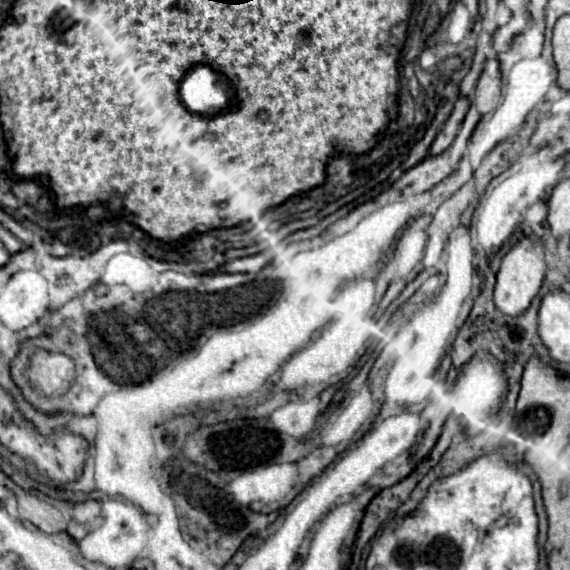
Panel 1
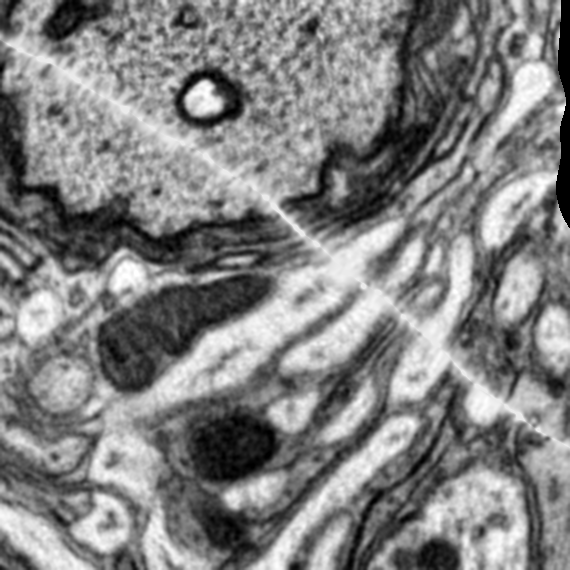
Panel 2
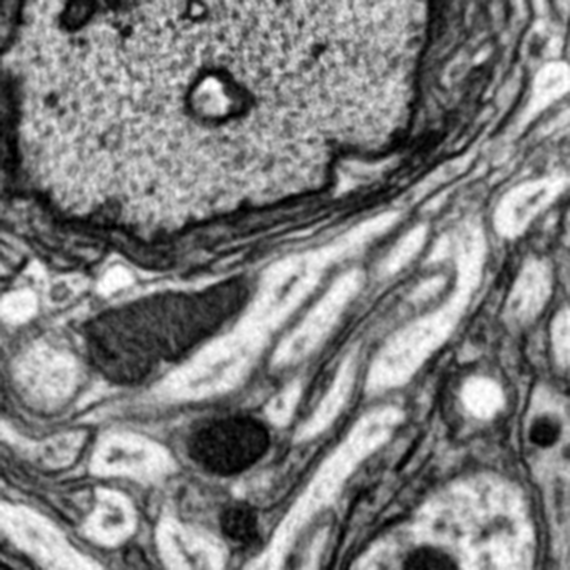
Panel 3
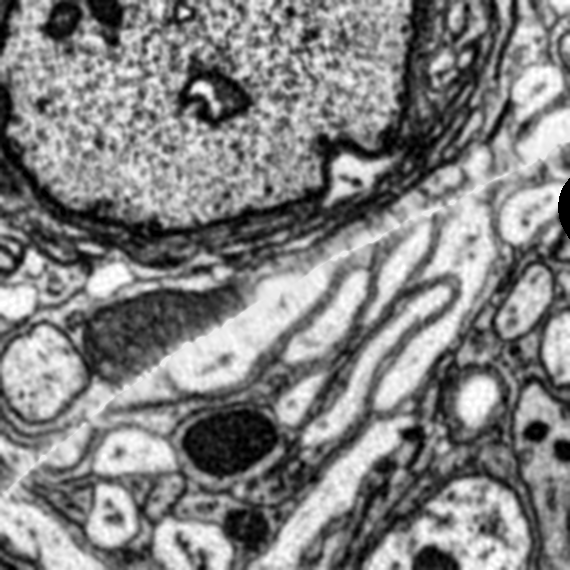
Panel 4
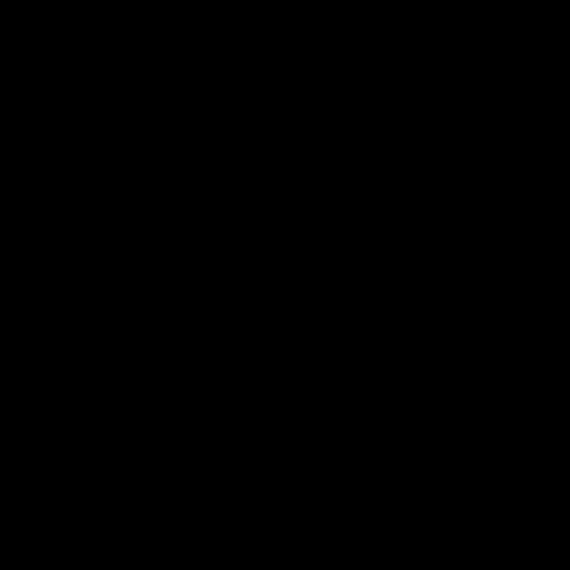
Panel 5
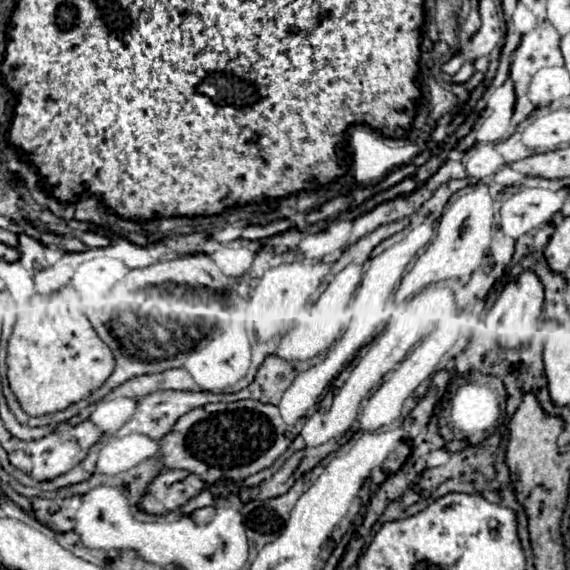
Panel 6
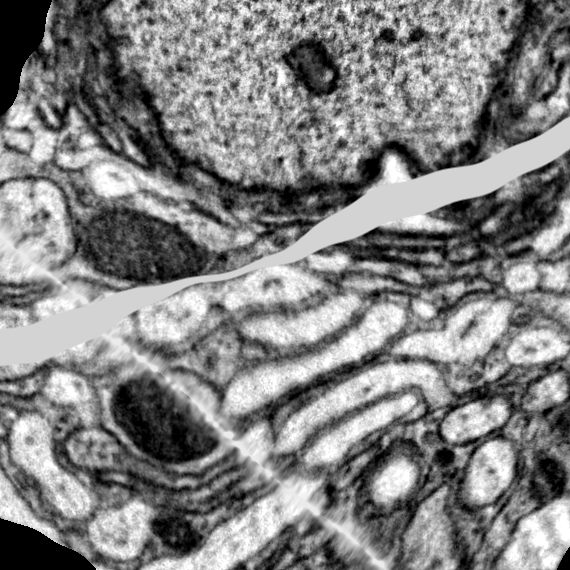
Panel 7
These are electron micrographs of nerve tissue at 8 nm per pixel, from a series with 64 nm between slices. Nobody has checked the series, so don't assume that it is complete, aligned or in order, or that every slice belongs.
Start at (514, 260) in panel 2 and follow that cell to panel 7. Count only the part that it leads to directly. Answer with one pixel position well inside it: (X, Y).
(478, 419)

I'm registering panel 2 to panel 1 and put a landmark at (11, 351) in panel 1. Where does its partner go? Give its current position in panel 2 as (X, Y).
(29, 368)

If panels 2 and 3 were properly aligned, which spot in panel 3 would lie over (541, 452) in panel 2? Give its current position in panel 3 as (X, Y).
(546, 451)

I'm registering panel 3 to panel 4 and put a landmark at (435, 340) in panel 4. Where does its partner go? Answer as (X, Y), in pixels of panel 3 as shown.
(431, 333)

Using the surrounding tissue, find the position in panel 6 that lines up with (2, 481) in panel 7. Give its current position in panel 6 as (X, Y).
(83, 567)

